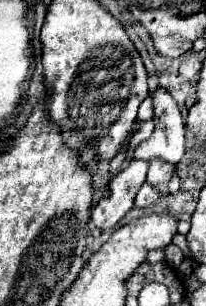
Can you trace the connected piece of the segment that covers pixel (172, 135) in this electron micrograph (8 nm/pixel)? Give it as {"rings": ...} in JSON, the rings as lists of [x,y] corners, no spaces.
{"rings":[[[163,87],[151,93],[155,103],[155,133],[139,143],[133,151],[137,161],[149,161],[159,157],[168,163],[177,165],[185,154],[186,128],[181,111],[171,97],[171,93]]]}

